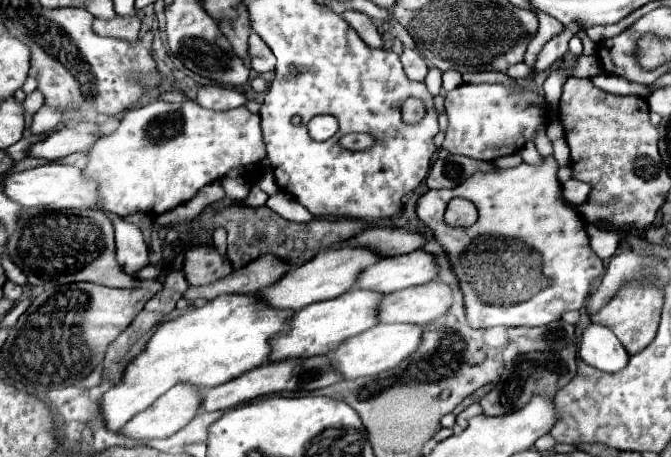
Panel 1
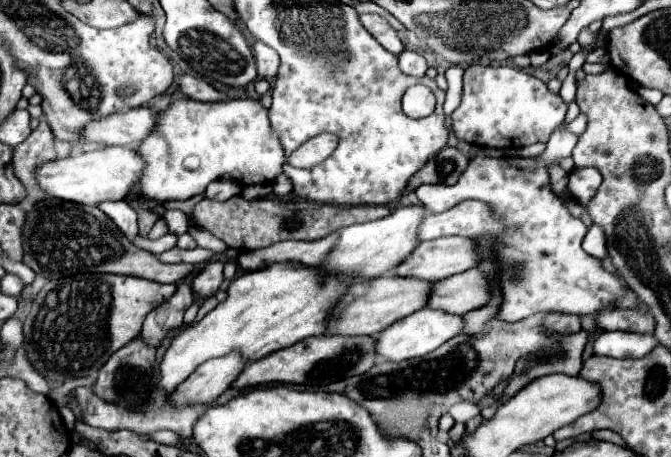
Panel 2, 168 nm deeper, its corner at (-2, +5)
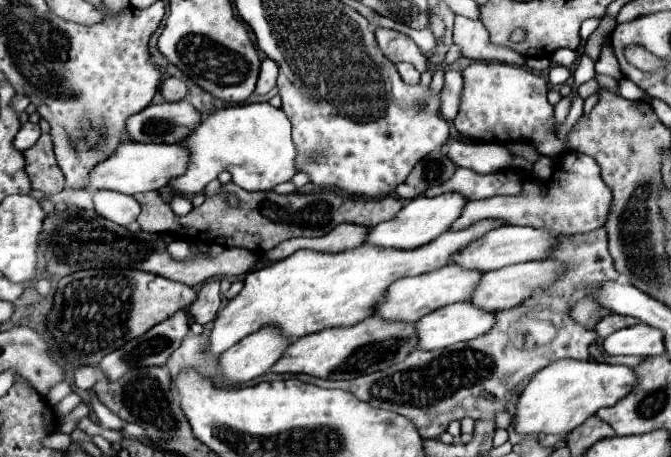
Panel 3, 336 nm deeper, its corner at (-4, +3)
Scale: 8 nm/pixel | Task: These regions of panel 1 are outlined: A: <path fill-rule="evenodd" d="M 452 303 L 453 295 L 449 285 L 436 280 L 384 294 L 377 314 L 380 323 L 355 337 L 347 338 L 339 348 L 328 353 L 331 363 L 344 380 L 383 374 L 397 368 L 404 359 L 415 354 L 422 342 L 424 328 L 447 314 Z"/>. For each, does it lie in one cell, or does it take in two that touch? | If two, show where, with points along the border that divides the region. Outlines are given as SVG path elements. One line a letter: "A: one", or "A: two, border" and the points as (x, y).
A: two, border (380, 323), (411, 322), (424, 327)

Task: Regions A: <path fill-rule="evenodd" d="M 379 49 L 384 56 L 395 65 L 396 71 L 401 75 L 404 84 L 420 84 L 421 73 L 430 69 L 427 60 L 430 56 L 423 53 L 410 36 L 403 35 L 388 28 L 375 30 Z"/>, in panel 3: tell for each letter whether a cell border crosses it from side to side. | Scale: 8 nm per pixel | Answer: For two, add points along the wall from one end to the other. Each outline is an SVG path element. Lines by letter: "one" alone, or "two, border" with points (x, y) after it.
A: two, border (394, 64), (399, 61), (407, 61), (420, 73)

